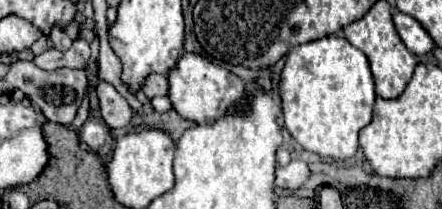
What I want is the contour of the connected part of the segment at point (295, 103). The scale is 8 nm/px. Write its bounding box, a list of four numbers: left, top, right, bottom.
[279,35,377,161]

